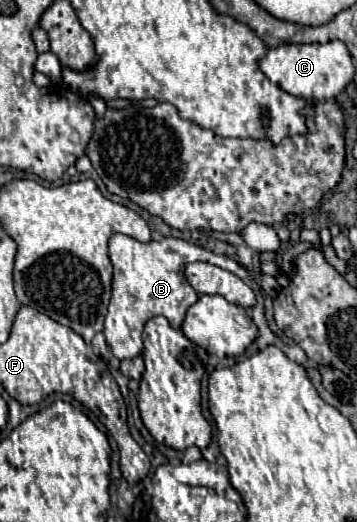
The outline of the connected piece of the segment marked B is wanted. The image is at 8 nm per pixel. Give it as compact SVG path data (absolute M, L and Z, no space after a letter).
M113 234L109 240L109 256L113 262L113 296L109 312L105 316L105 338L113 354L119 360L135 358L143 352L141 332L149 318L165 316L173 328L181 328L185 312L197 302L197 292L185 280L185 266L191 262L209 262L235 272L239 278L247 280L247 270L233 258L219 256L201 246L189 244L179 238L163 238L159 242L139 242L125 234Z

